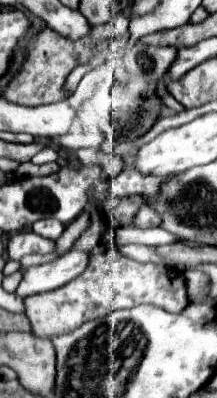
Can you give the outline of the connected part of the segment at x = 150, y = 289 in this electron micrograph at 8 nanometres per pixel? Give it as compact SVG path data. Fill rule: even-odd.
M113 240L98 244L92 250L92 258L84 274L74 278L62 288L34 294L24 298L26 316L32 324L32 332L36 336L50 338L52 334L66 334L68 330L76 330L84 322L100 316L108 316L110 312L132 308L138 304L154 304L168 312L180 312L188 306L188 296L184 290L172 288L172 278L178 278L164 264L142 264L118 254L116 248L111 248Z

